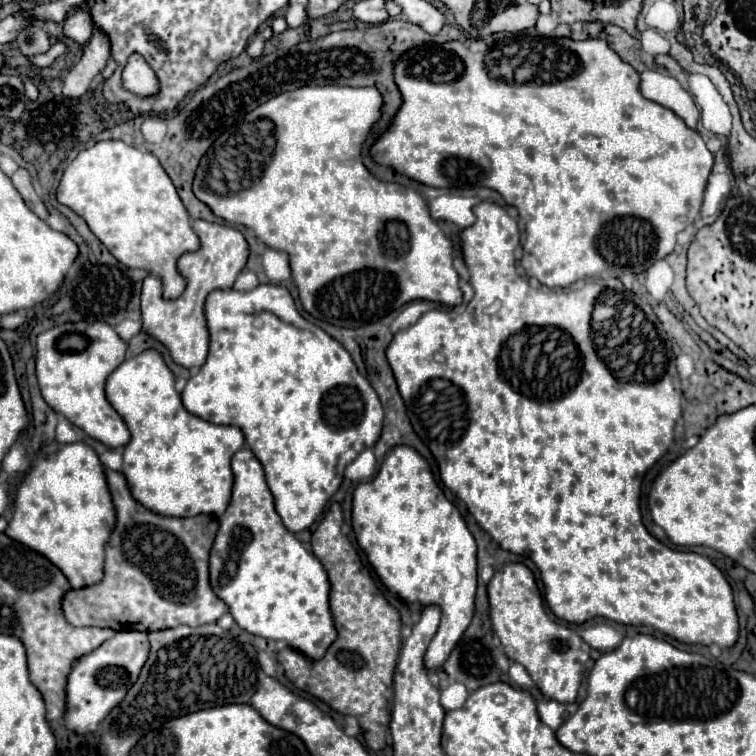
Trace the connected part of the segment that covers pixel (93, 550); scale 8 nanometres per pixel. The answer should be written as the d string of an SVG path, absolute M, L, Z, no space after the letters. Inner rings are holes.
M52 442L42 450L42 454L36 456L34 466L18 484L14 500L14 516L6 528L6 534L12 540L26 544L28 548L42 552L52 564L56 564L66 574L72 588L84 588L98 584L104 576L104 556L106 556L104 548L114 526L116 526L116 510L112 504L112 494L108 490L104 464L100 462L98 454L82 442L74 444Z

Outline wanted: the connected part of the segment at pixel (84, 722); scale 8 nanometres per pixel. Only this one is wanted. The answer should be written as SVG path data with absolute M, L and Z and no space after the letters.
M116 632L114 638L106 640L94 652L82 656L68 676L68 700L66 700L66 726L76 734L96 732L100 722L110 714L114 706L118 706L128 688L138 680L142 666L146 664L150 654L150 642L146 632Z

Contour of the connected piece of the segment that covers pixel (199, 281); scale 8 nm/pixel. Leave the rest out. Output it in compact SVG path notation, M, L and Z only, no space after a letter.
M194 220L192 222L194 232L202 240L200 250L186 252L178 260L178 270L188 280L186 290L180 298L166 300L162 296L162 282L158 276L150 274L144 280L142 286L142 320L144 320L144 332L158 338L172 354L174 362L184 368L198 368L204 364L210 344L210 334L206 326L204 316L204 300L206 296L216 288L232 288L236 282L236 276L242 272L248 260L248 242L244 234L230 226L206 222L206 220Z

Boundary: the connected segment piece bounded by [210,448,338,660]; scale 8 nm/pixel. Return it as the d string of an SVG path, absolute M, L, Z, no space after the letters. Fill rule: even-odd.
M242 448L232 456L234 470L234 490L226 512L220 518L220 528L210 550L210 584L218 598L222 598L238 626L250 634L274 640L286 640L294 650L304 656L318 660L324 656L326 648L338 638L334 628L334 618L330 612L330 580L322 562L308 552L300 540L282 524L276 508L274 496L266 484L264 468L250 448Z

